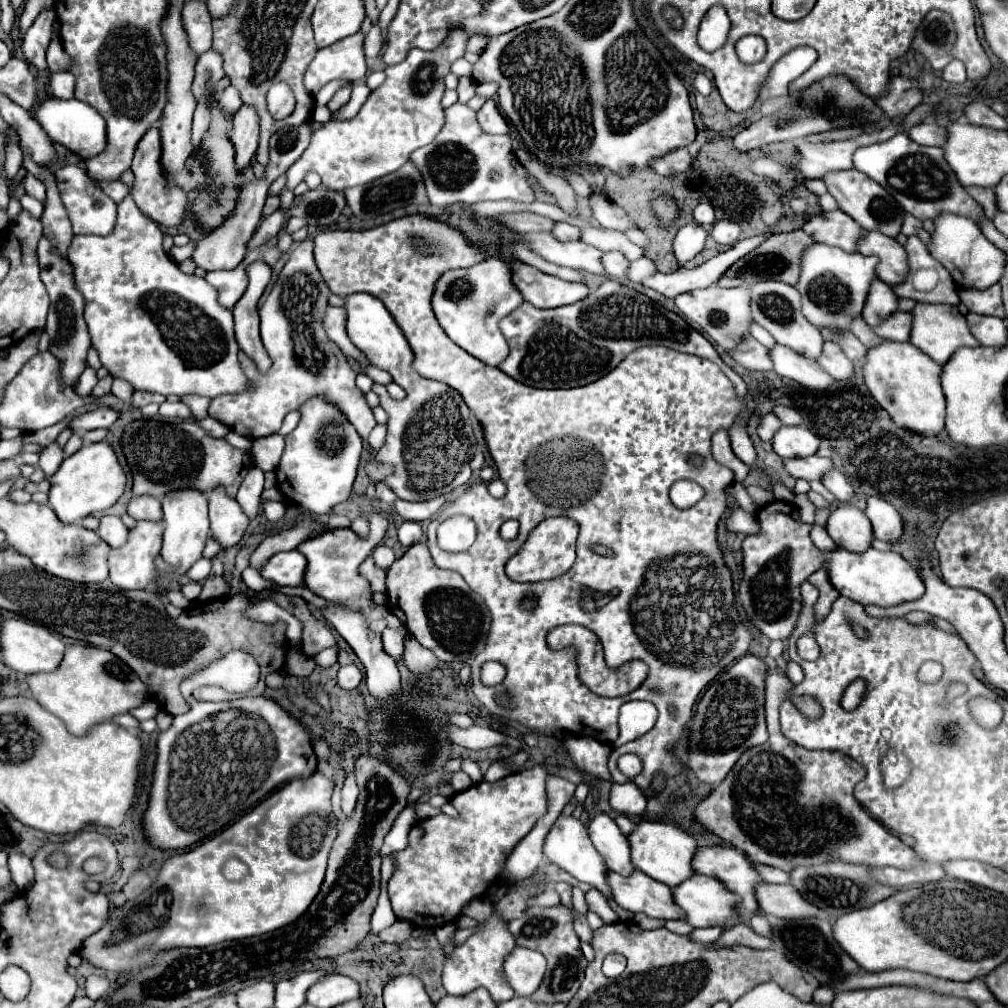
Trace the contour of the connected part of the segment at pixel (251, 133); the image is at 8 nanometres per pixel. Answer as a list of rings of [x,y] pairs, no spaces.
[[[241,105],[237,115],[233,117],[233,127],[229,133],[229,139],[235,147],[235,165],[239,171],[251,163],[257,149],[257,137],[259,137],[259,117],[251,107]]]

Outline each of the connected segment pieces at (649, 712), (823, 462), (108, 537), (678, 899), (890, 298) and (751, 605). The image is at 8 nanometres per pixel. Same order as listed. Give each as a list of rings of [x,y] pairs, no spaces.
[[[629,701],[619,711],[619,736],[613,743],[620,747],[645,735],[657,721],[657,707],[651,701]]]
[[[809,455],[809,457],[791,457],[791,459],[783,459],[785,471],[795,477],[795,479],[821,479],[821,475],[833,467],[831,459],[825,457],[817,457],[817,455]]]
[[[105,515],[101,517],[101,525],[99,525],[99,537],[111,545],[111,547],[121,547],[127,541],[129,529],[123,525],[121,517],[115,515]]]
[[[693,873],[689,879],[671,889],[675,905],[683,911],[683,921],[693,927],[721,925],[733,917],[737,897],[727,893],[721,881]]]
[[[873,279],[867,291],[867,299],[865,299],[861,317],[867,321],[867,325],[877,325],[879,321],[883,321],[883,317],[887,317],[887,313],[895,309],[897,309],[897,297],[893,289],[887,283]]]
[[[773,501],[765,507],[759,509],[757,513],[757,521],[761,531],[757,535],[747,535],[741,543],[741,551],[743,551],[743,581],[739,585],[737,591],[737,603],[743,607],[747,619],[769,639],[787,639],[791,635],[791,629],[795,627],[795,621],[799,617],[799,609],[801,609],[801,593],[799,593],[799,585],[803,581],[807,581],[807,577],[817,571],[819,567],[823,567],[825,557],[823,551],[819,551],[813,541],[809,539],[809,531],[811,525],[805,525],[797,519],[797,515],[793,513],[793,503],[785,503],[785,501]]]

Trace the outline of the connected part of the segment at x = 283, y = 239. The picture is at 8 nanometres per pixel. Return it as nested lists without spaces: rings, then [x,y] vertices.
[[[287,221],[283,223],[283,227],[281,227],[281,231],[277,233],[277,237],[279,237],[277,249],[279,249],[279,251],[281,251],[281,255],[283,255],[283,253],[287,253],[287,251],[291,249],[291,245],[293,245],[293,239],[291,239],[291,235],[287,233]]]

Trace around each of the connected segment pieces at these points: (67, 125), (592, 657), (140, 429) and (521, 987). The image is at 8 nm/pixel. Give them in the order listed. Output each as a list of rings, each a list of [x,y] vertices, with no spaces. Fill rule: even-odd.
[[[45,97],[43,101],[37,103],[35,119],[45,129],[45,133],[51,137],[51,141],[65,145],[69,151],[81,155],[83,159],[93,157],[95,153],[101,153],[105,149],[105,121],[103,121],[103,117],[91,105],[87,105],[79,99]]]
[[[559,627],[559,629],[549,633],[549,645],[551,645],[551,649],[563,649],[567,645],[577,647],[579,678],[593,693],[597,693],[601,697],[621,697],[621,695],[627,695],[633,689],[637,689],[639,685],[643,685],[643,681],[649,675],[649,667],[643,661],[637,661],[637,659],[635,661],[627,661],[625,667],[623,665],[619,665],[617,669],[608,667],[604,660],[603,647],[601,647],[599,637],[593,631],[585,629],[585,627],[565,627],[565,629]]]
[[[133,419],[121,433],[121,449],[131,467],[133,495],[151,495],[163,499],[169,491],[199,489],[211,493],[217,487],[225,487],[229,497],[237,495],[237,489],[253,467],[247,451],[231,447],[225,439],[211,439],[195,421],[163,423],[155,419]]]
[[[515,947],[505,957],[505,975],[517,995],[529,997],[541,983],[545,973],[545,957],[527,947]]]

